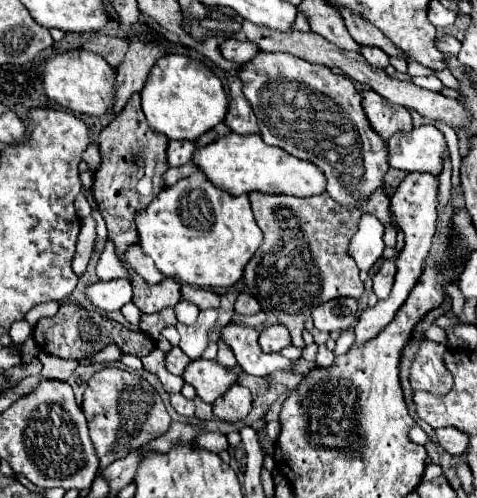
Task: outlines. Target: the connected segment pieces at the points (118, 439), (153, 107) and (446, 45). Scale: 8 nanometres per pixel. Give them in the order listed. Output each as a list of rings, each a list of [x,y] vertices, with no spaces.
[[[104,367],[86,381],[82,411],[88,419],[90,437],[100,459],[100,471],[112,461],[122,459],[130,451],[164,435],[170,427],[170,415],[154,387],[140,375],[118,367]]]
[[[164,55],[152,67],[150,77],[140,93],[142,111],[152,127],[168,139],[196,141],[202,133],[224,121],[228,99],[220,79],[204,63],[186,55]]]
[[[438,37],[436,39],[436,47],[442,51],[442,53],[452,53],[452,55],[458,55],[460,51],[460,41],[454,39],[454,37]]]

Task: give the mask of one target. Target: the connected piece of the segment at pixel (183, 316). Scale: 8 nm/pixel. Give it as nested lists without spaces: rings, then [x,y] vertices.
[[[182,299],[180,303],[177,303],[174,310],[178,321],[187,325],[194,323],[200,312],[194,303],[190,303],[186,299]]]

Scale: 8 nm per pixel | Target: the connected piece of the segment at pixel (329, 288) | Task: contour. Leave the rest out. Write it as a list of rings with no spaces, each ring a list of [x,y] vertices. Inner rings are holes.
[[[382,187],[360,201],[358,207],[340,205],[330,199],[328,193],[306,199],[264,193],[250,193],[248,197],[256,223],[264,233],[264,243],[256,249],[254,257],[244,269],[246,285],[262,309],[276,315],[278,323],[288,327],[292,345],[304,347],[304,321],[312,315],[314,307],[338,297],[360,299],[364,295],[360,269],[350,257],[348,247],[358,231],[360,217],[366,213],[376,215],[382,225],[398,231],[398,227],[392,223],[390,199]]]

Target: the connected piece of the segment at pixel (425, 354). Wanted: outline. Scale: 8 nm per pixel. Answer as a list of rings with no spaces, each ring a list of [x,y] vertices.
[[[420,341],[416,357],[410,367],[412,391],[430,391],[432,395],[446,395],[454,387],[454,377],[442,363],[442,355],[448,351],[446,345],[434,341]]]

